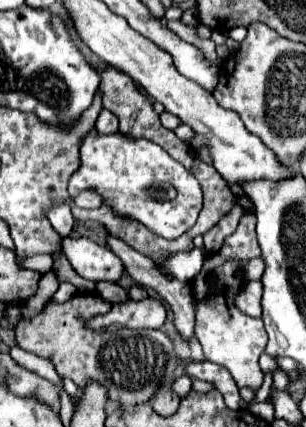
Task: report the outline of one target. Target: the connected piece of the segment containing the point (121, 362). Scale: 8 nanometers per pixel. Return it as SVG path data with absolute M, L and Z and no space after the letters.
M78 292L64 304L48 298L36 316L24 318L16 326L16 344L26 352L50 360L56 372L74 380L80 390L90 382L102 384L108 400L118 402L120 410L130 410L150 402L150 396L154 396L158 388L172 388L180 358L174 352L172 340L162 330L128 330L128 334L116 334L90 330L86 326L88 320L106 314L110 308L112 304L108 300L90 292Z

